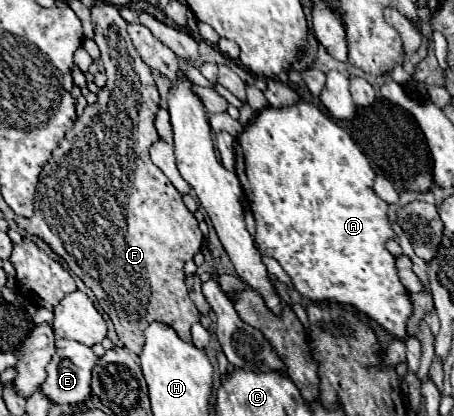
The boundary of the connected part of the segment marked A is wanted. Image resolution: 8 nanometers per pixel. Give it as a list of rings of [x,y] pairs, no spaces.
[[[299,102],[299,104],[291,106],[291,108],[289,106],[287,108],[265,108],[265,110],[261,110],[257,114],[255,122],[245,126],[243,132],[239,134],[237,144],[235,144],[235,158],[237,158],[235,174],[241,180],[245,198],[249,202],[249,208],[251,208],[251,212],[255,216],[255,224],[257,224],[255,240],[259,242],[259,248],[261,248],[261,252],[265,256],[271,256],[271,258],[275,258],[281,264],[281,268],[291,278],[295,290],[299,294],[311,298],[313,302],[317,302],[317,300],[331,300],[331,302],[351,304],[357,310],[365,312],[371,320],[381,324],[387,332],[393,332],[397,338],[405,338],[405,328],[407,328],[407,320],[409,320],[409,316],[413,312],[413,306],[411,306],[407,290],[399,282],[397,268],[395,268],[395,258],[385,248],[385,242],[395,236],[395,232],[391,230],[391,226],[387,222],[387,202],[383,202],[379,196],[375,196],[375,192],[373,192],[375,172],[371,170],[367,158],[361,154],[357,144],[351,140],[351,136],[341,126],[337,126],[327,114],[323,114],[315,104],[309,104],[309,102]]]

